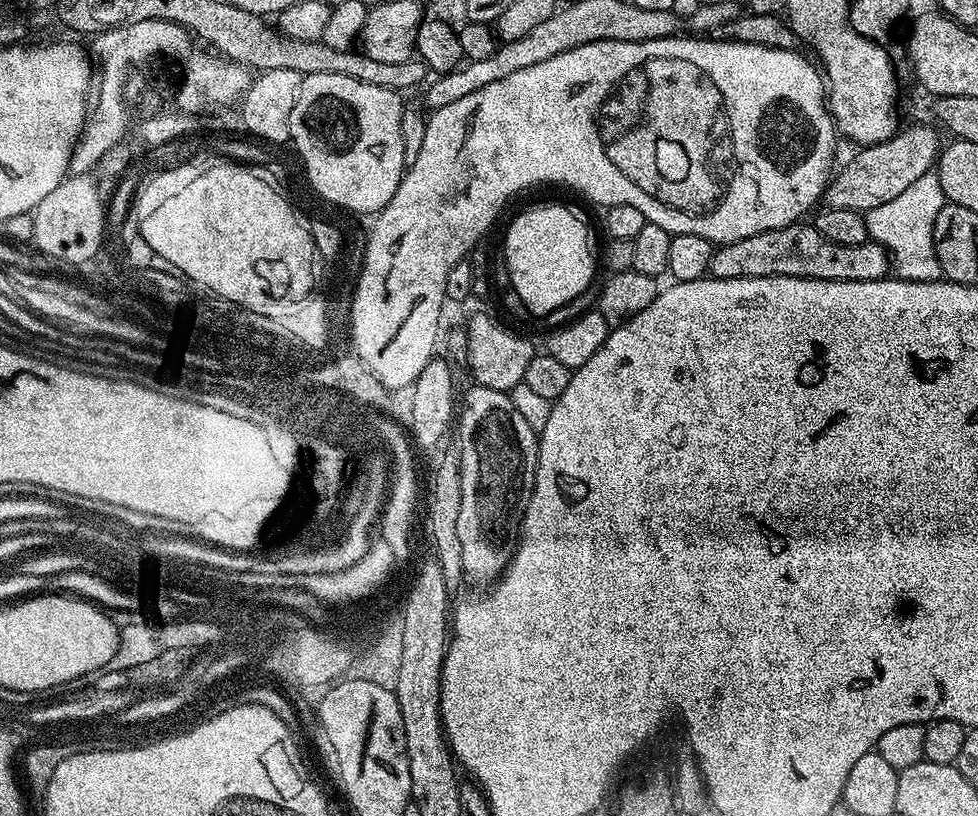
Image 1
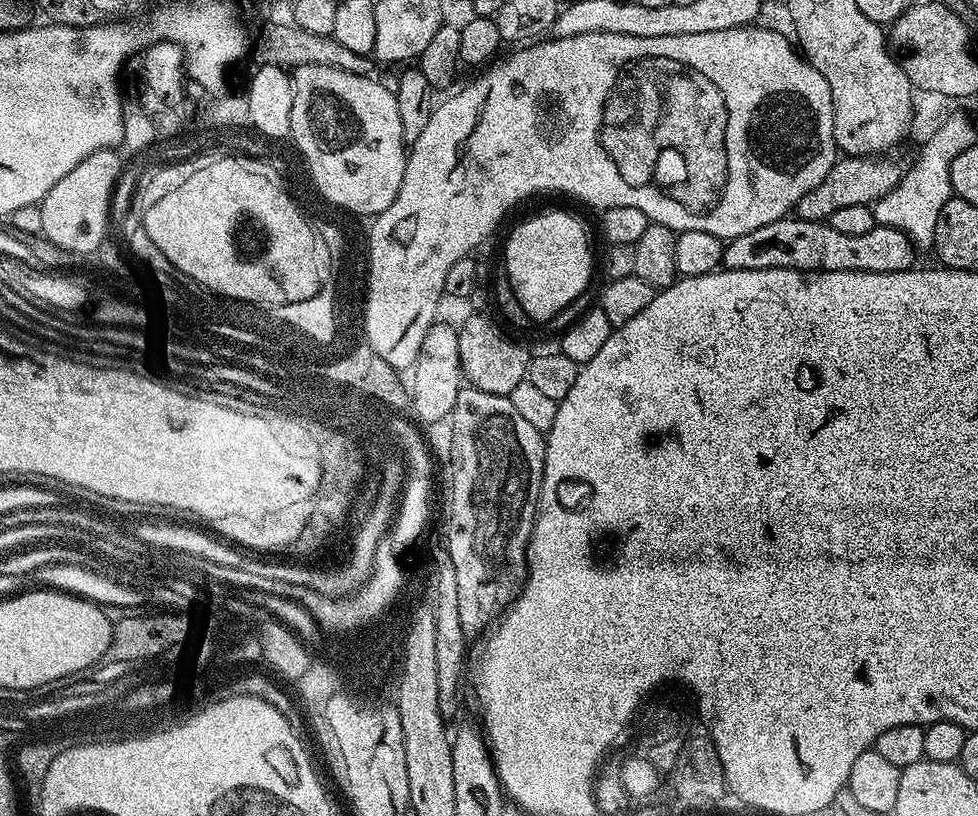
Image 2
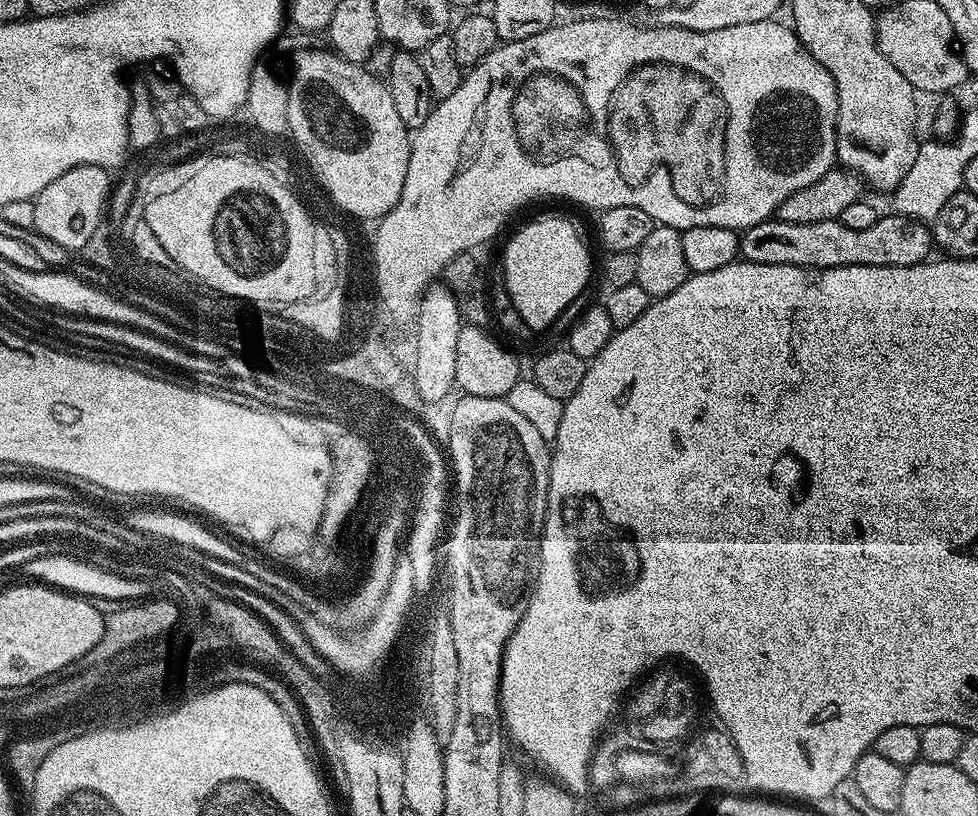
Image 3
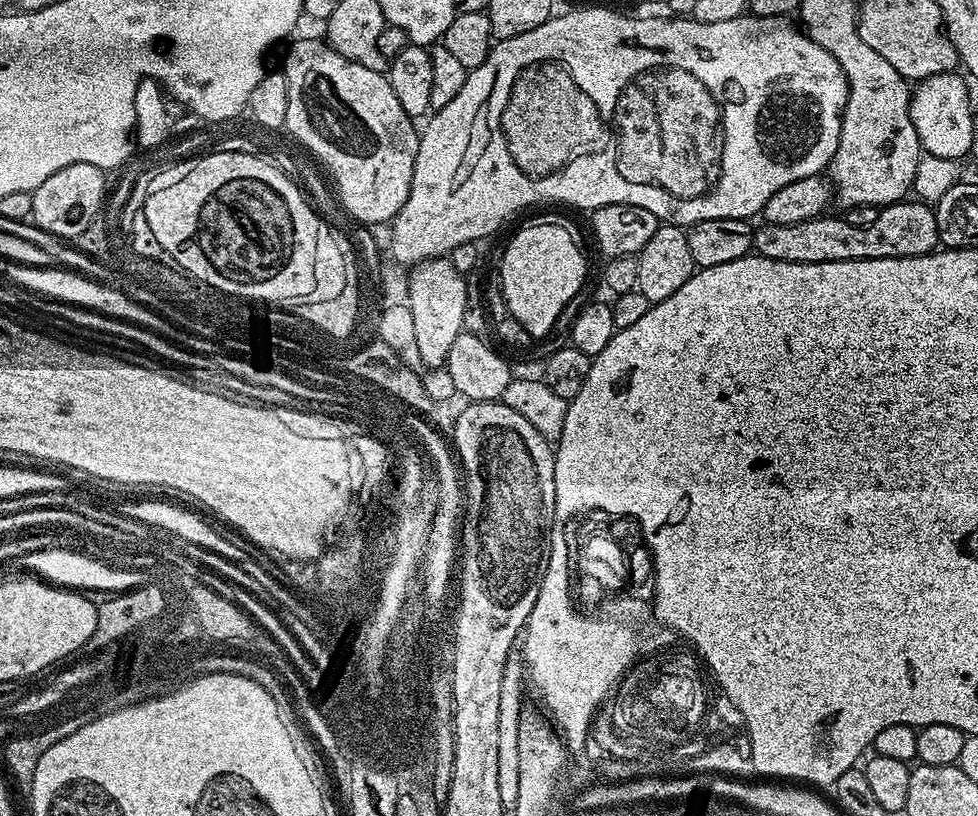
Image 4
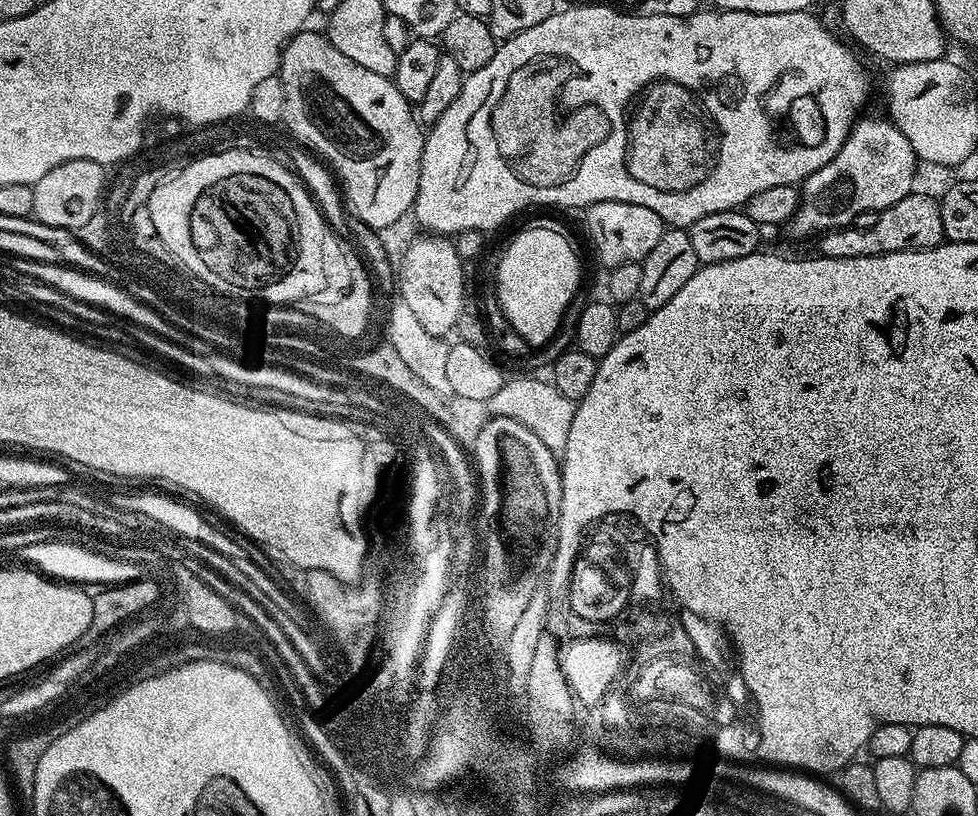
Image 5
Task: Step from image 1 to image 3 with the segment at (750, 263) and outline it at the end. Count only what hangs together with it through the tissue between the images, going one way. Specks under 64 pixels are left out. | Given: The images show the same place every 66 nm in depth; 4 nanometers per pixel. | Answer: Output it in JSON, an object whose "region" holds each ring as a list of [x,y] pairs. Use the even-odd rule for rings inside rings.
{"region":[[[880,214],[866,230],[852,230],[840,219],[826,222],[782,222],[778,218],[763,220],[758,226],[743,229],[740,256],[766,266],[789,264],[803,268],[923,264],[934,252],[931,227],[914,217],[889,215]]]}

